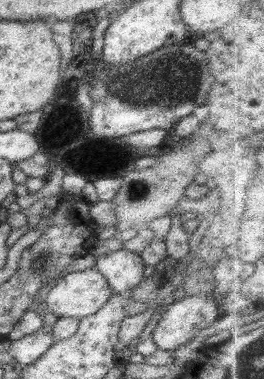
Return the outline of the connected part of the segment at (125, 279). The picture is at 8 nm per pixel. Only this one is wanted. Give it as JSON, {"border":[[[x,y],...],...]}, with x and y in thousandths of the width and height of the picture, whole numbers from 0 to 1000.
{"border":[[[489,657],[428,668],[375,662],[364,686],[360,707],[405,734],[428,776],[473,773],[549,734],[553,707],[542,683],[519,668],[496,668]]]}

